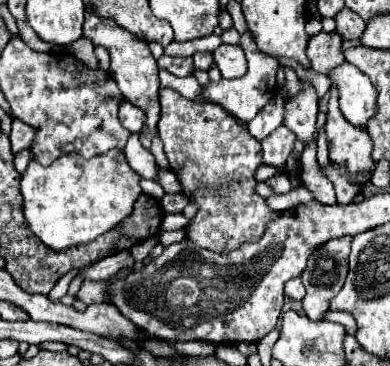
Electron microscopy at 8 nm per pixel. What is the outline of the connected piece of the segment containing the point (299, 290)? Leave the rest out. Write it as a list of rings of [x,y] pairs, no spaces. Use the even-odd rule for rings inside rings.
[[[301,278],[289,280],[289,282],[285,284],[285,294],[287,294],[289,298],[293,298],[293,300],[303,300],[303,296],[305,296],[305,286],[303,286]]]

